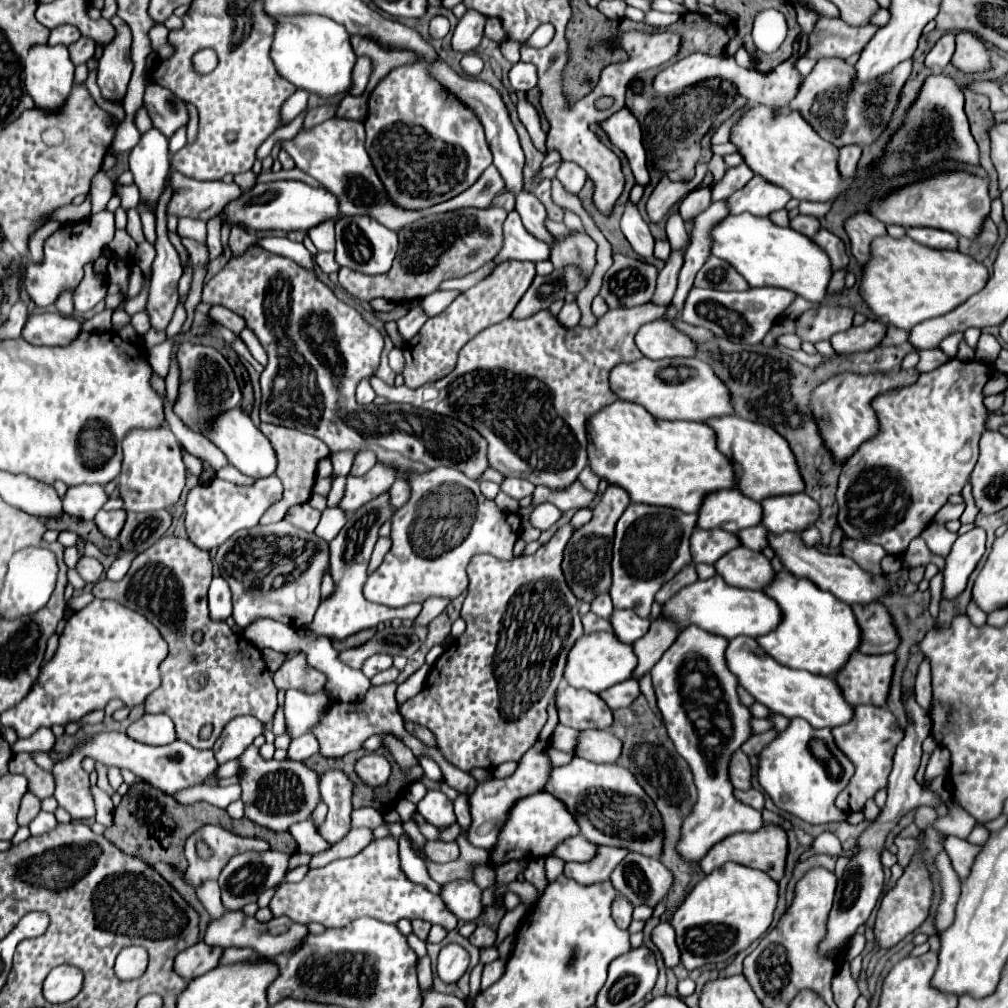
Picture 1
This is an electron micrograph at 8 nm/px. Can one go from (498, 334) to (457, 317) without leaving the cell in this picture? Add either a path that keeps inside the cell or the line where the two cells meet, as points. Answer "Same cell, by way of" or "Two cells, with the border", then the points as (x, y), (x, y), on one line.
Two cells, with the border (420, 388), (420, 386), (430, 382), (437, 382), (450, 374), (456, 367), (460, 350), (474, 336), (477, 336), (482, 330), (511, 317)

